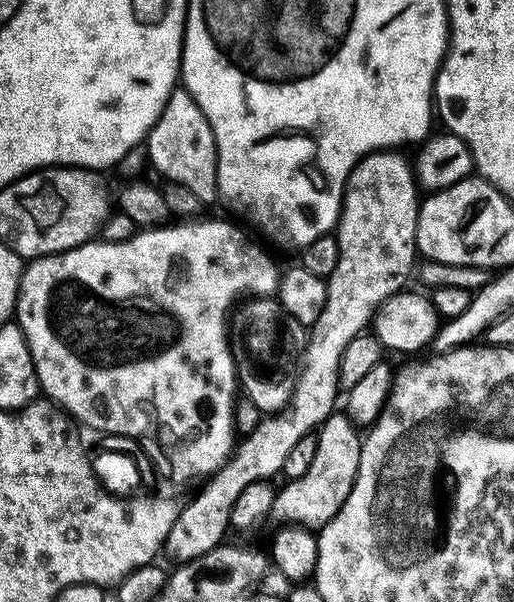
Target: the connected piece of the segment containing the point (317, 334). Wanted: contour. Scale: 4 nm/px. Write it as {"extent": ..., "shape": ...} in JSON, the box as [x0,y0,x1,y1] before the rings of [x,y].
{"extent":[166,148,420,563],"shape":[[[383,148],[358,161],[350,179],[346,181],[346,192],[342,196],[342,212],[336,227],[336,237],[340,248],[340,260],[336,272],[332,272],[326,282],[327,300],[320,316],[308,334],[305,343],[306,356],[302,366],[302,375],[296,378],[294,393],[288,400],[289,409],[281,416],[266,416],[258,423],[251,434],[245,435],[237,443],[234,454],[221,469],[211,475],[200,494],[187,501],[180,516],[175,518],[166,544],[177,563],[197,561],[200,555],[207,554],[223,541],[225,530],[229,529],[230,512],[236,498],[244,492],[248,484],[265,481],[281,471],[285,457],[292,452],[296,440],[306,434],[317,431],[322,423],[335,413],[334,400],[339,397],[338,364],[344,356],[344,348],[354,338],[359,337],[365,325],[369,325],[378,307],[394,294],[403,289],[406,277],[414,266],[416,259],[416,228],[418,227],[418,208],[420,205],[420,186],[416,181],[416,170],[404,155],[390,148]]]}

